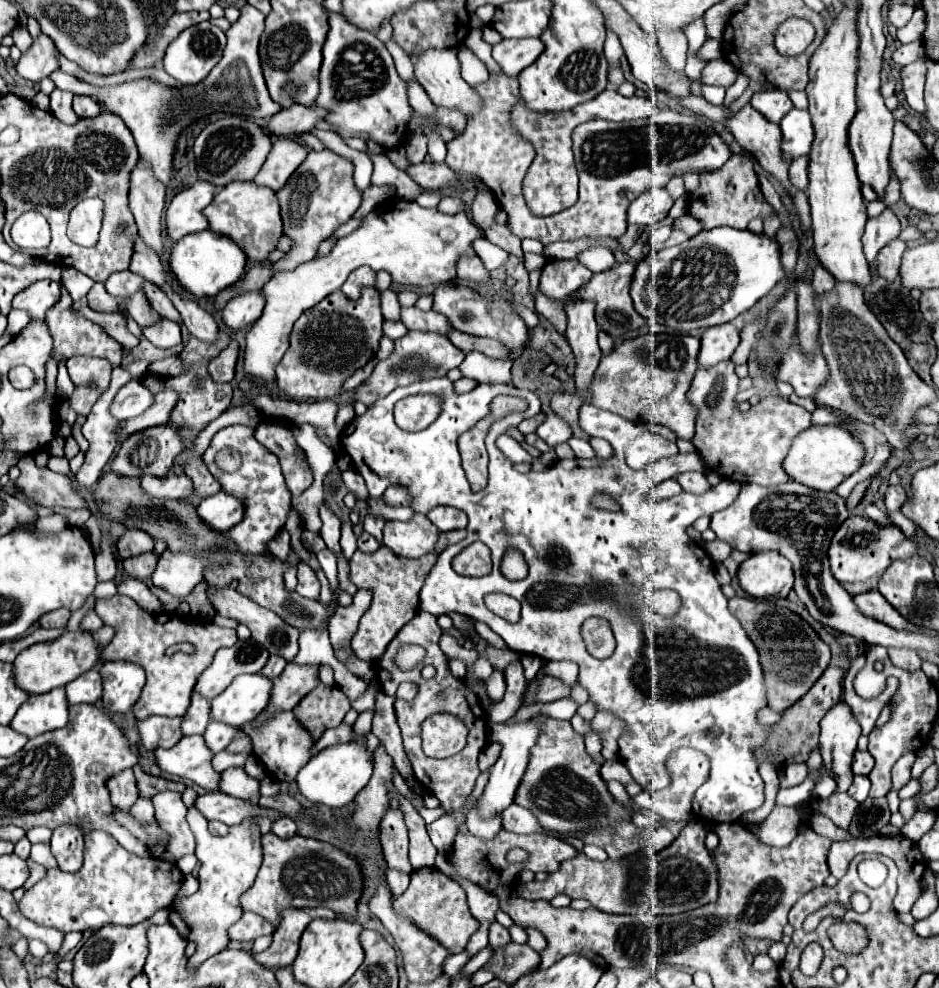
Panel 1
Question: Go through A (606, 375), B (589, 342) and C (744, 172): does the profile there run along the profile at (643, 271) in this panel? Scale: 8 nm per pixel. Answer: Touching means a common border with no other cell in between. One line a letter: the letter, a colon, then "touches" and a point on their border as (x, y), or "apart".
A: touches (679, 332)
B: apart
C: touches (726, 225)

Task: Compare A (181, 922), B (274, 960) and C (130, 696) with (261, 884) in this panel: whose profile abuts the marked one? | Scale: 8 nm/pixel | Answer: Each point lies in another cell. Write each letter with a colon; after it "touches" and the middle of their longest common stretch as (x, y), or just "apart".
A: touches (256, 875)
B: touches (305, 907)
C: apart

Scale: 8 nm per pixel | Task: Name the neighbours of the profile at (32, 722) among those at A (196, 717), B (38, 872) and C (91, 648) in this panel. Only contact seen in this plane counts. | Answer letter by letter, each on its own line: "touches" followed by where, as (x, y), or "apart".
A: apart
B: apart
C: touches (48, 691)

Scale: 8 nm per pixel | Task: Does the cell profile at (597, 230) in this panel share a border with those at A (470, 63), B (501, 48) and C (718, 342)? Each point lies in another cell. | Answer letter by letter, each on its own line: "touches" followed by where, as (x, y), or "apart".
A: touches (481, 83)
B: touches (508, 76)
C: apart

